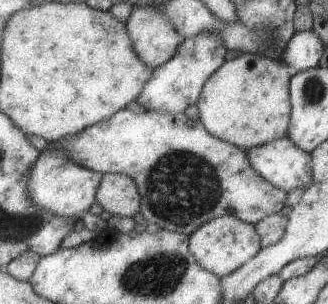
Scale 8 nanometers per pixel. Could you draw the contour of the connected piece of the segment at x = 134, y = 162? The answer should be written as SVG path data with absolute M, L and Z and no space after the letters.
M133 105L127 107L126 109L120 110L112 118L107 120L102 120L100 123L94 124L93 126L88 126L84 128L82 132L78 132L76 136L62 138L62 140L56 140L48 144L52 148L60 148L60 144L66 148L68 152L68 158L86 166L90 170L95 172L100 172L100 174L105 173L119 173L130 176L137 184L142 200L142 209L141 213L145 218L146 223L154 223L160 227L160 229L181 233L184 235L192 235L200 226L204 226L208 222L215 220L216 218L224 217L226 215L236 216L245 222L258 225L263 219L266 219L268 216L278 214L284 206L286 206L286 198L288 198L288 192L282 188L278 188L263 178L258 172L256 172L254 166L250 164L250 158L248 158L248 151L227 142L226 140L221 140L216 136L213 136L208 130L204 127L204 124L201 122L200 118L197 120L192 120L186 116L186 114L170 114L170 112L157 112L157 111L148 111L147 109L139 107L135 109Z

